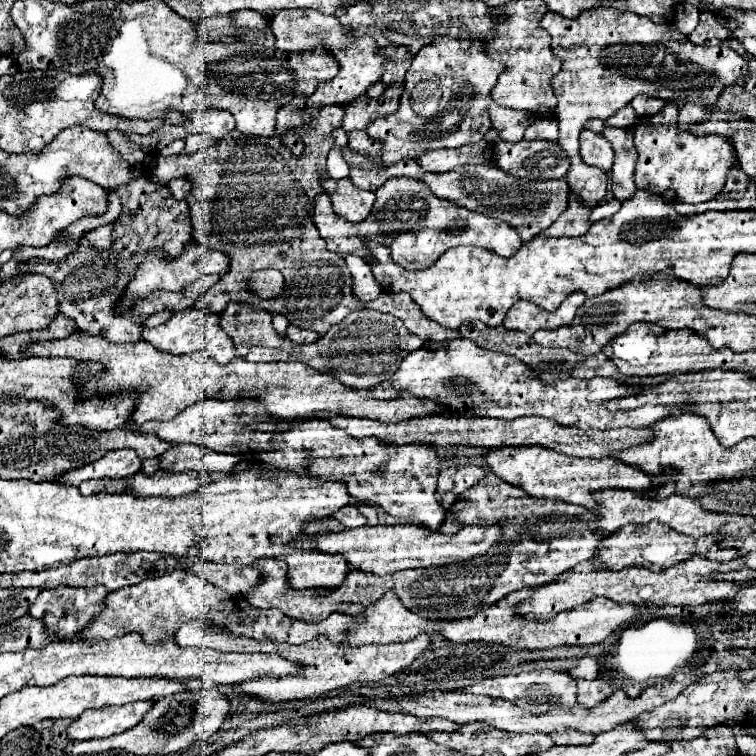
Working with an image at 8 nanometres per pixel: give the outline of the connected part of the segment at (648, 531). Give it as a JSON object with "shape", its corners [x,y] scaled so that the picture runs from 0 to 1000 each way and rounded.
{"shape":[[[868,688],[852,693],[852,696],[839,696],[839,693],[828,693],[825,698],[804,706],[799,712],[799,720],[794,720],[794,733],[788,735],[791,743],[802,746],[804,754],[823,754],[823,751],[833,751],[833,749],[847,749],[847,751],[857,751],[862,757],[873,757],[873,754],[881,754],[902,741],[910,741],[910,735],[918,735],[918,733],[929,733],[929,735],[937,735],[939,741],[955,741],[955,743],[963,743],[963,741],[971,741],[979,735],[979,728],[976,725],[955,725],[952,717],[955,717],[958,706],[934,706],[934,709],[926,709],[926,712],[910,712],[899,704],[892,704],[889,698],[884,698],[881,693],[873,693]]]}

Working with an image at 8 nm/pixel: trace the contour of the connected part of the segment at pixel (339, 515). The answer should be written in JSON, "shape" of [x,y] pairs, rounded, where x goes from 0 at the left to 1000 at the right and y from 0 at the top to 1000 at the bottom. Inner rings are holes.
{"shape":[[[455,669],[450,677],[444,677],[439,685],[444,685],[455,698],[474,698],[484,693],[484,685],[474,677],[471,669]]]}

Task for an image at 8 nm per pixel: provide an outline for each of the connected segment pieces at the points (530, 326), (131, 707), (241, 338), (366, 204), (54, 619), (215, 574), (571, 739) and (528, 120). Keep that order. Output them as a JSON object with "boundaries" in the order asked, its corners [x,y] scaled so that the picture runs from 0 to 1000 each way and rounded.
{"boundaries":[[[[759,386],[757,397],[746,397],[746,402],[741,402],[741,407],[735,413],[720,413],[708,402],[700,398],[688,397],[683,399],[667,423],[667,434],[675,437],[688,437],[688,439],[698,439],[701,444],[709,437],[733,437],[738,431],[749,431],[759,423],[762,407],[775,397],[775,392],[770,386]]],[[[201,926],[172,929],[164,934],[138,934],[130,939],[114,939],[103,952],[90,960],[93,979],[122,979],[122,976],[143,976],[159,971],[169,963],[177,963],[188,955],[193,942],[204,934]]],[[[302,399],[291,415],[291,434],[307,447],[312,471],[323,474],[333,458],[354,460],[389,460],[389,452],[373,447],[360,434],[360,413],[323,399]]],[[[460,235],[426,238],[426,249],[434,254],[442,280],[460,294],[479,294],[495,270],[495,257],[474,251]]],[[[77,775],[74,780],[56,780],[53,788],[48,791],[48,799],[42,799],[40,804],[40,815],[48,820],[58,823],[58,836],[66,844],[77,844],[77,847],[90,847],[95,844],[101,836],[106,836],[108,831],[114,831],[124,817],[132,815],[132,810],[138,807],[138,794],[146,786],[146,780],[140,780],[138,775],[124,775],[124,778],[98,778],[98,775]]],[[[257,735],[238,738],[238,743],[243,746],[243,754],[254,754],[259,762],[267,762],[270,767],[307,786],[323,786],[328,778],[339,772],[344,762],[339,751],[317,749],[315,743],[272,743]]],[[[746,966],[746,968],[730,968],[728,971],[733,984],[783,984],[786,971],[765,968],[765,966]]],[[[656,135],[646,140],[646,148],[651,153],[651,167],[659,172],[664,185],[685,188],[693,180],[693,172],[709,159],[701,148],[683,148],[677,143],[664,143]]]]}

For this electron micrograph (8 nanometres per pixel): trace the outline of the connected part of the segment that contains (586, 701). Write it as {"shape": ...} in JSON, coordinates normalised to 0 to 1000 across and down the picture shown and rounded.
{"shape":[[[765,897],[765,931],[783,937],[799,923],[804,923],[812,913],[815,905],[810,897],[786,897],[786,899]]]}

